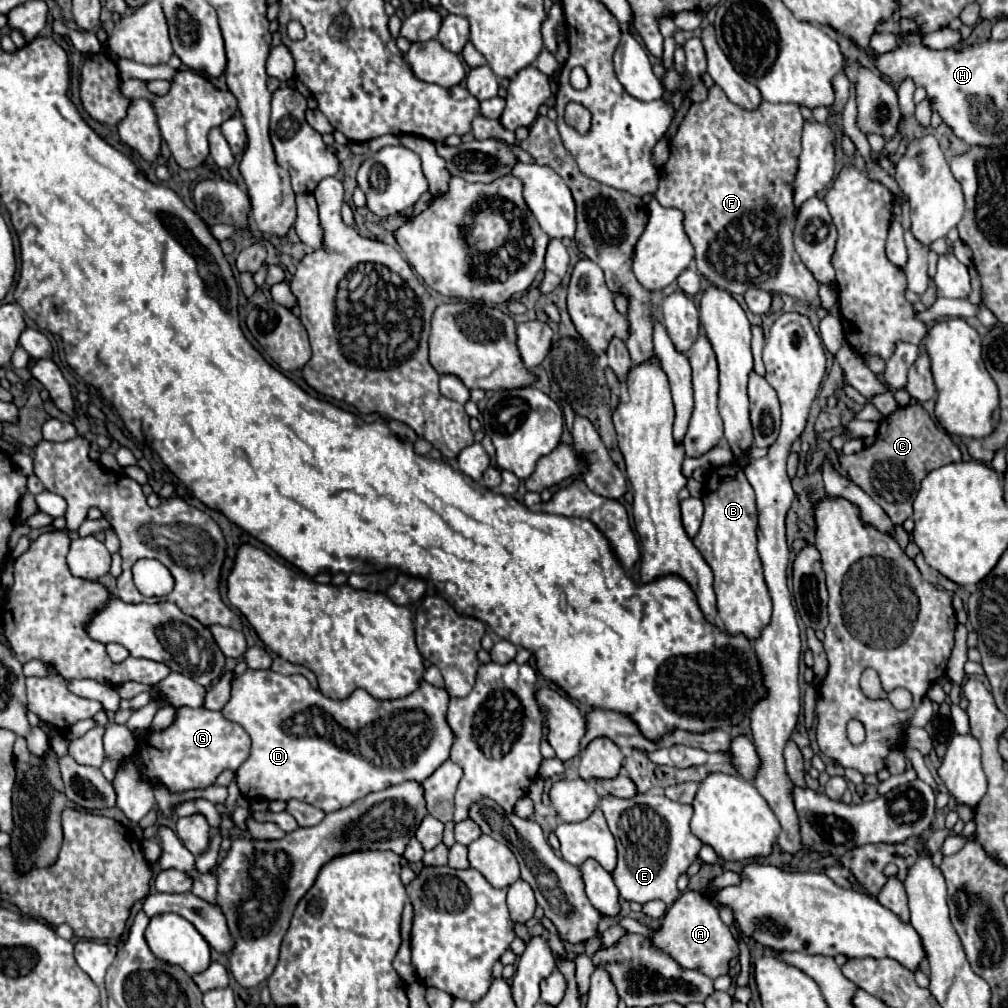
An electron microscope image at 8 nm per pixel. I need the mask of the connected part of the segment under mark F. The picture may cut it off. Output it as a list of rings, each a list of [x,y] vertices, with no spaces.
[[[712,86],[708,90],[708,100],[700,102],[700,104],[692,104],[688,114],[684,116],[678,134],[672,138],[670,142],[670,158],[664,164],[664,168],[660,170],[660,186],[654,194],[654,198],[658,200],[660,206],[666,208],[678,208],[684,212],[684,230],[696,250],[696,268],[698,272],[712,284],[716,284],[722,290],[728,290],[730,294],[744,294],[748,288],[762,288],[768,292],[780,292],[780,294],[788,294],[792,298],[798,300],[806,300],[810,302],[814,308],[822,308],[820,304],[820,296],[818,296],[818,280],[812,276],[812,272],[808,272],[808,268],[802,264],[800,256],[794,250],[792,244],[792,180],[794,174],[798,170],[798,154],[800,154],[800,136],[802,136],[802,128],[804,128],[804,118],[800,114],[800,108],[796,104],[770,104],[770,102],[762,102],[758,110],[748,112],[736,104],[732,104],[726,94],[718,88]]]

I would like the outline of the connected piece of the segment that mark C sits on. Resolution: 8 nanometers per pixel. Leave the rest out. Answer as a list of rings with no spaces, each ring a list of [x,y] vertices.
[[[916,404],[902,406],[884,418],[880,422],[876,442],[870,448],[864,448],[850,456],[840,454],[838,466],[850,482],[862,488],[876,504],[882,506],[890,520],[900,526],[906,518],[912,516],[912,500],[920,490],[922,478],[944,464],[960,460],[962,454],[946,430],[940,428],[920,404]]]

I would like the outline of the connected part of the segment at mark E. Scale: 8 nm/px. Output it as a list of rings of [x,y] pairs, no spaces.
[[[606,794],[600,798],[600,810],[608,820],[618,848],[618,864],[612,870],[612,878],[620,898],[640,904],[660,898],[670,906],[680,896],[676,888],[678,876],[688,870],[702,846],[690,830],[692,806],[668,800],[666,796],[638,794],[624,800]]]

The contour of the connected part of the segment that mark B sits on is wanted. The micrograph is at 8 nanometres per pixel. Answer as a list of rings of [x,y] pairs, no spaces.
[[[720,466],[720,468],[712,468],[708,472],[708,480],[706,480],[706,494],[702,496],[704,500],[704,520],[702,520],[702,528],[698,532],[698,536],[694,538],[696,548],[702,552],[704,560],[708,562],[708,566],[714,572],[714,592],[718,596],[718,616],[724,624],[724,628],[728,630],[728,634],[732,636],[746,636],[750,642],[756,640],[756,636],[760,636],[760,628],[768,626],[768,620],[772,618],[772,600],[764,582],[764,574],[762,574],[762,560],[758,556],[756,550],[756,526],[758,526],[758,518],[756,518],[756,502],[754,502],[754,490],[748,484],[744,470],[740,466]]]

